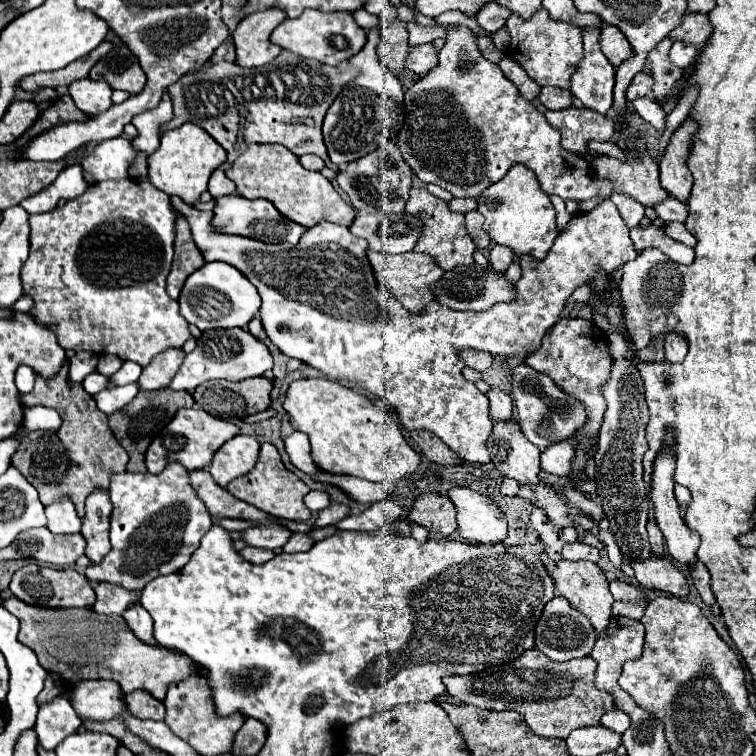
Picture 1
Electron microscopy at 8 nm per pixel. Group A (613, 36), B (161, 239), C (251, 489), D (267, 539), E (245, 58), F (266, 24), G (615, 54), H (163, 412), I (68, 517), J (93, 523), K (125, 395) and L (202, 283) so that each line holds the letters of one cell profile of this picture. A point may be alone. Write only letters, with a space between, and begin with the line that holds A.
A G
B
C
D
E F
H
I
J
K
L

